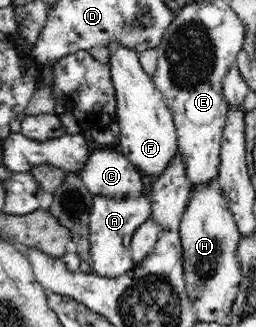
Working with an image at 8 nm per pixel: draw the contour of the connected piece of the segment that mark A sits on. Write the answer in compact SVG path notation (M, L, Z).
M149 187L145 188L145 195L139 199L109 201L109 199L94 197L89 216L90 259L93 261L93 272L105 278L117 278L130 273L135 264L129 249L130 241L137 228L151 216L152 194Z

